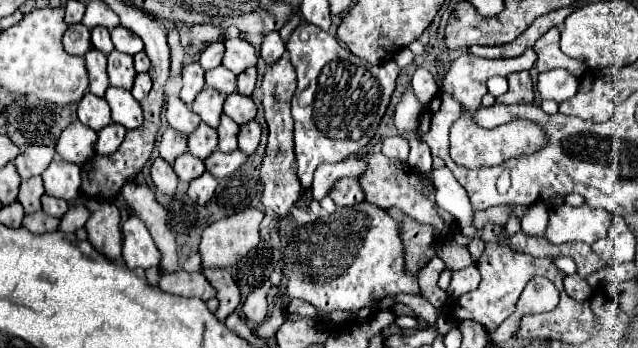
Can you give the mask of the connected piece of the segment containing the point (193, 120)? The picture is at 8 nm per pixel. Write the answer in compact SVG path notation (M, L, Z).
M169 97L167 107L165 107L165 117L169 125L175 131L181 131L185 137L195 131L195 127L201 123L199 115L195 115L185 103L181 103L179 97Z

